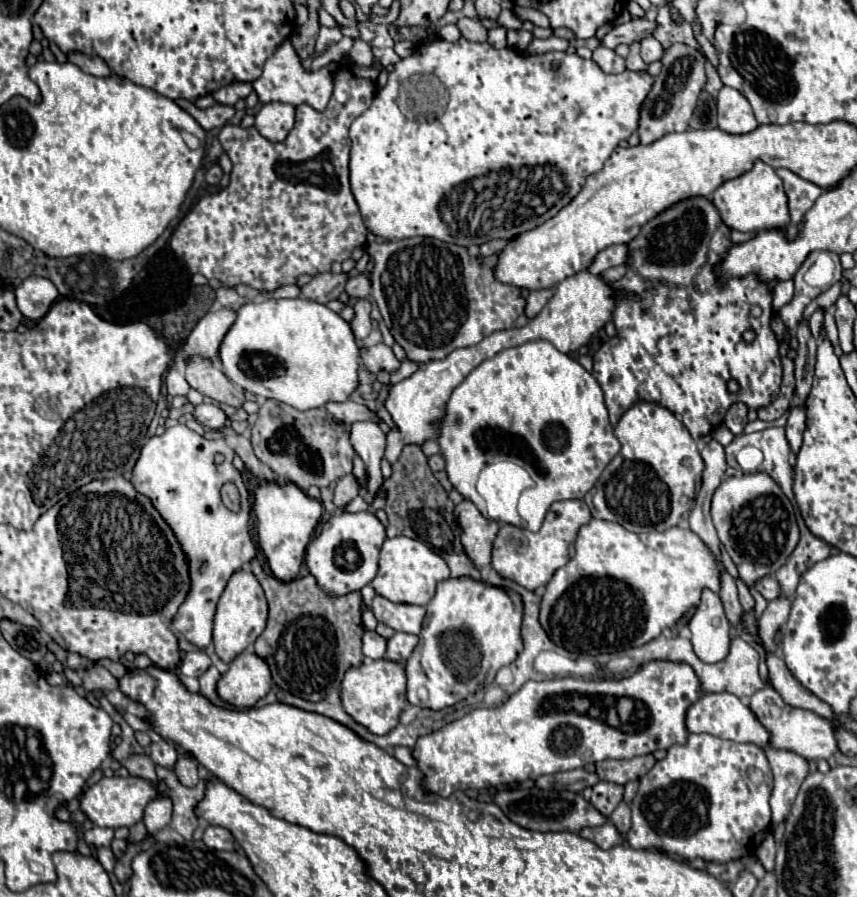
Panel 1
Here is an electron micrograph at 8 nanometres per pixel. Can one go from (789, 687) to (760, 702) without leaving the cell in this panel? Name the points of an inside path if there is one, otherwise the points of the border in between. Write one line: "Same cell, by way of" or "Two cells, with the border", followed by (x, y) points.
Two cells, with the border (772, 685), (786, 704), (794, 708), (810, 710), (810, 712), (822, 716), (822, 718), (827, 718), (835, 725)

